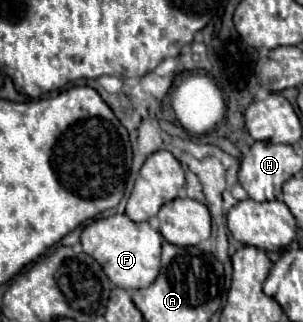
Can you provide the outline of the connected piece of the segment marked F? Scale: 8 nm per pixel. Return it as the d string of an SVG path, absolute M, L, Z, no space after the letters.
M126 215L102 217L102 219L92 221L88 227L84 227L80 241L82 241L84 251L102 265L108 279L116 287L122 287L126 291L148 287L160 271L162 237L146 221L134 223Z

